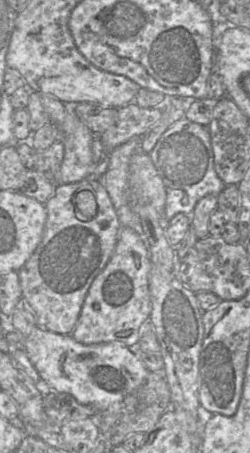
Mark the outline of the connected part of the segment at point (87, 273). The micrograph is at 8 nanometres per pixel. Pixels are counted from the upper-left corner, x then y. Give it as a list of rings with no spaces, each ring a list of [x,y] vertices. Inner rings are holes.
[[[102,178],[58,184],[44,205],[47,221],[42,240],[18,271],[22,298],[30,305],[39,327],[57,334],[71,335],[91,284],[115,251],[122,225]],[[81,191],[91,191],[98,206],[96,216],[86,221],[76,214],[76,197]]]

